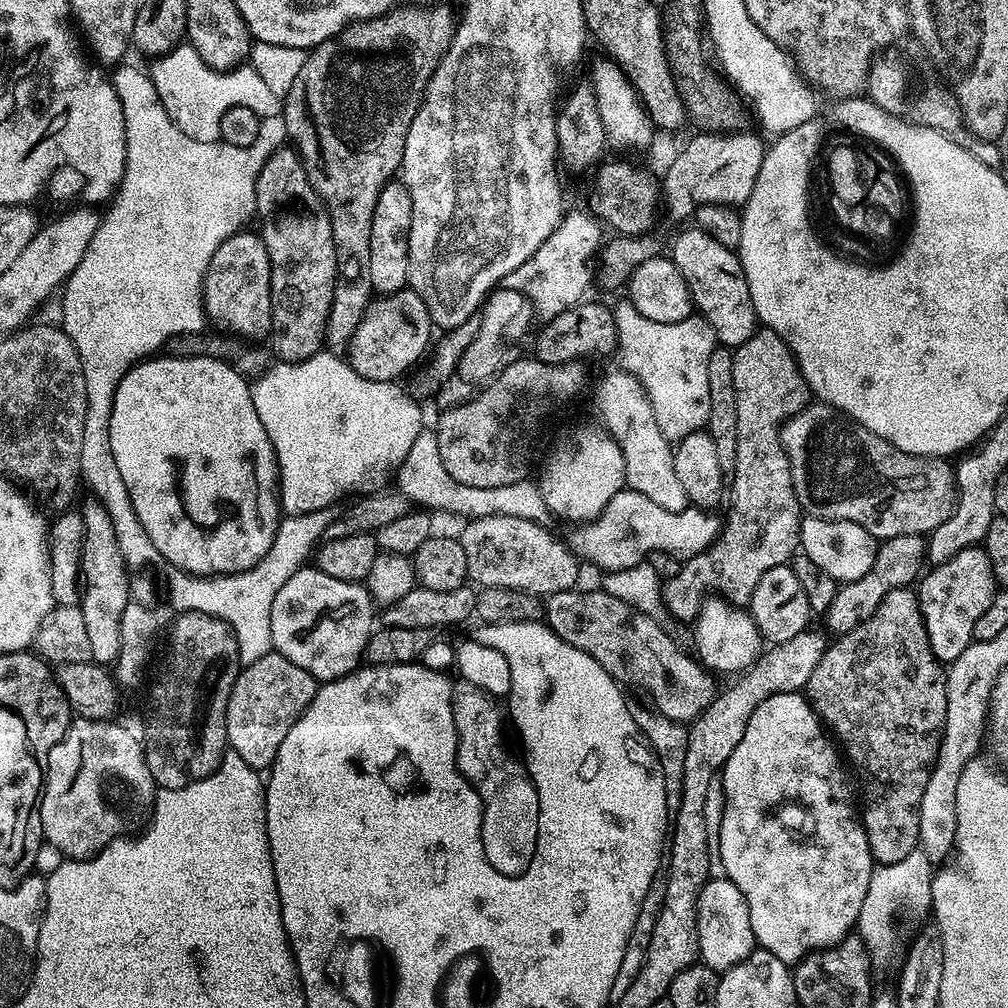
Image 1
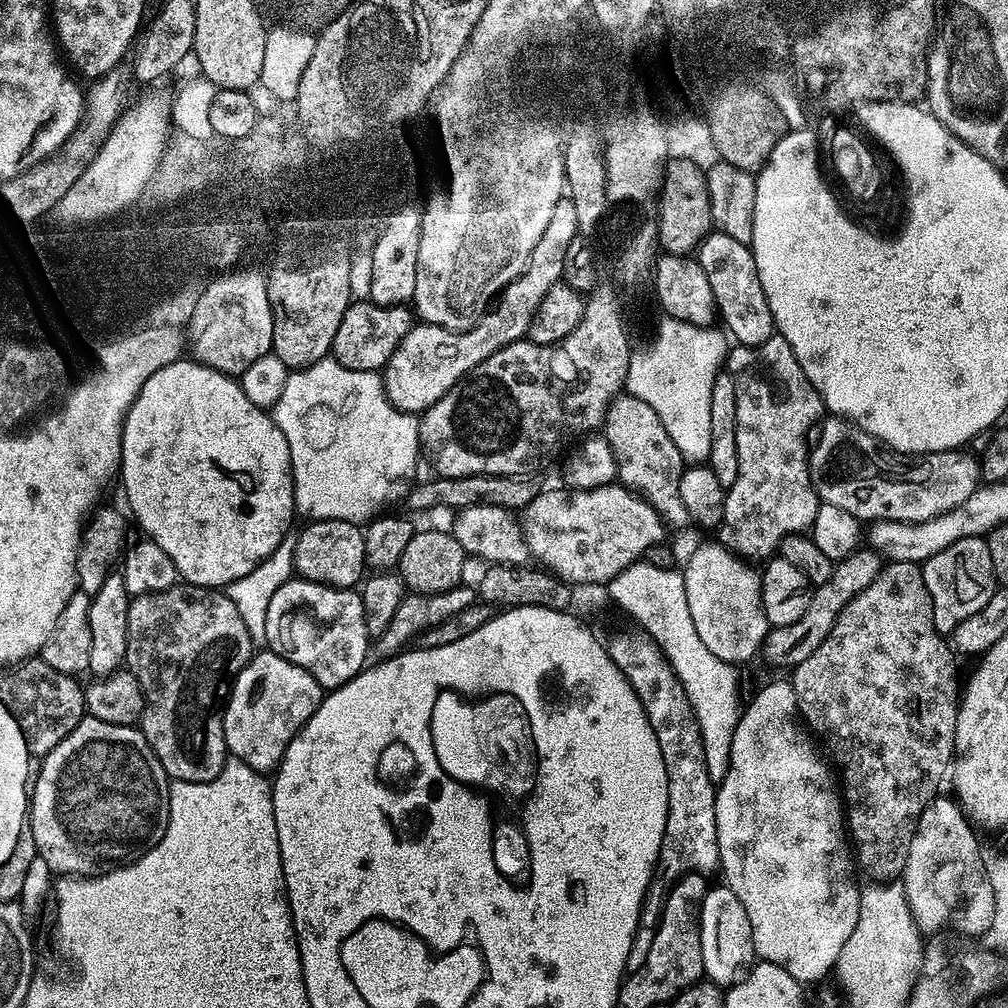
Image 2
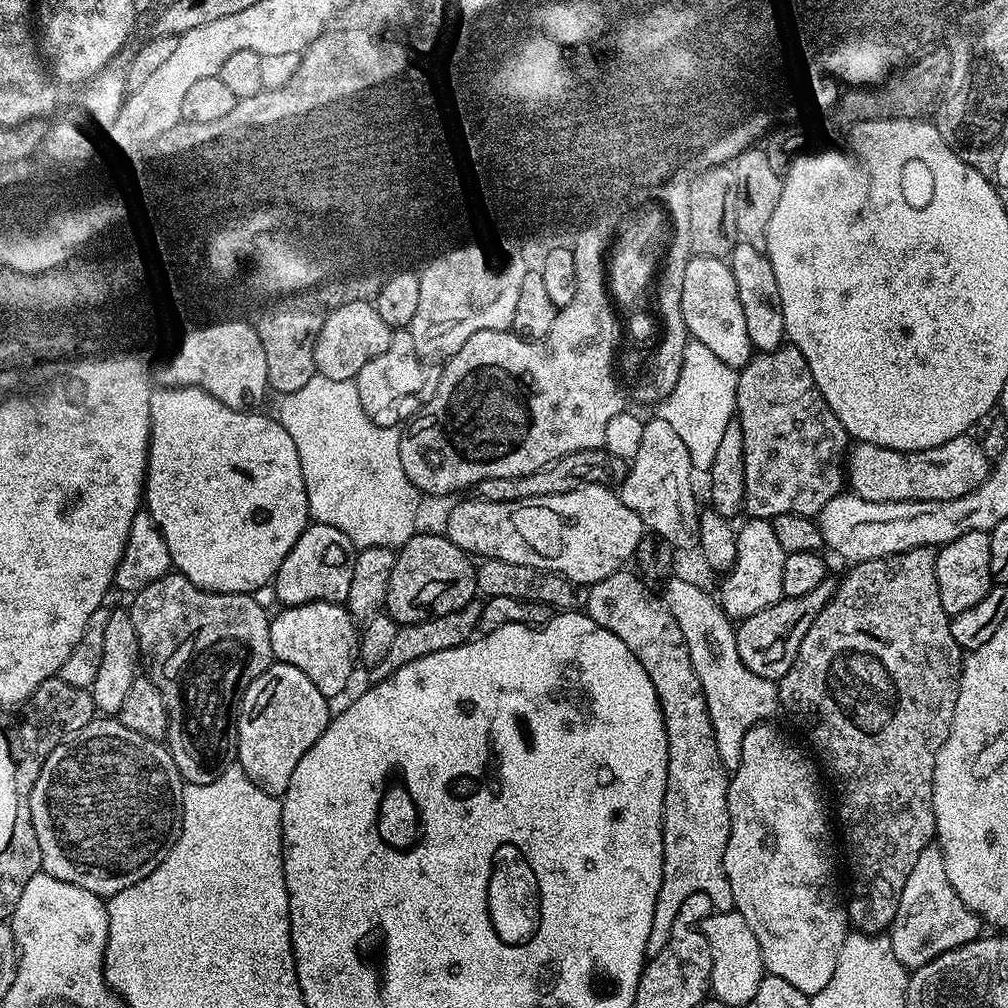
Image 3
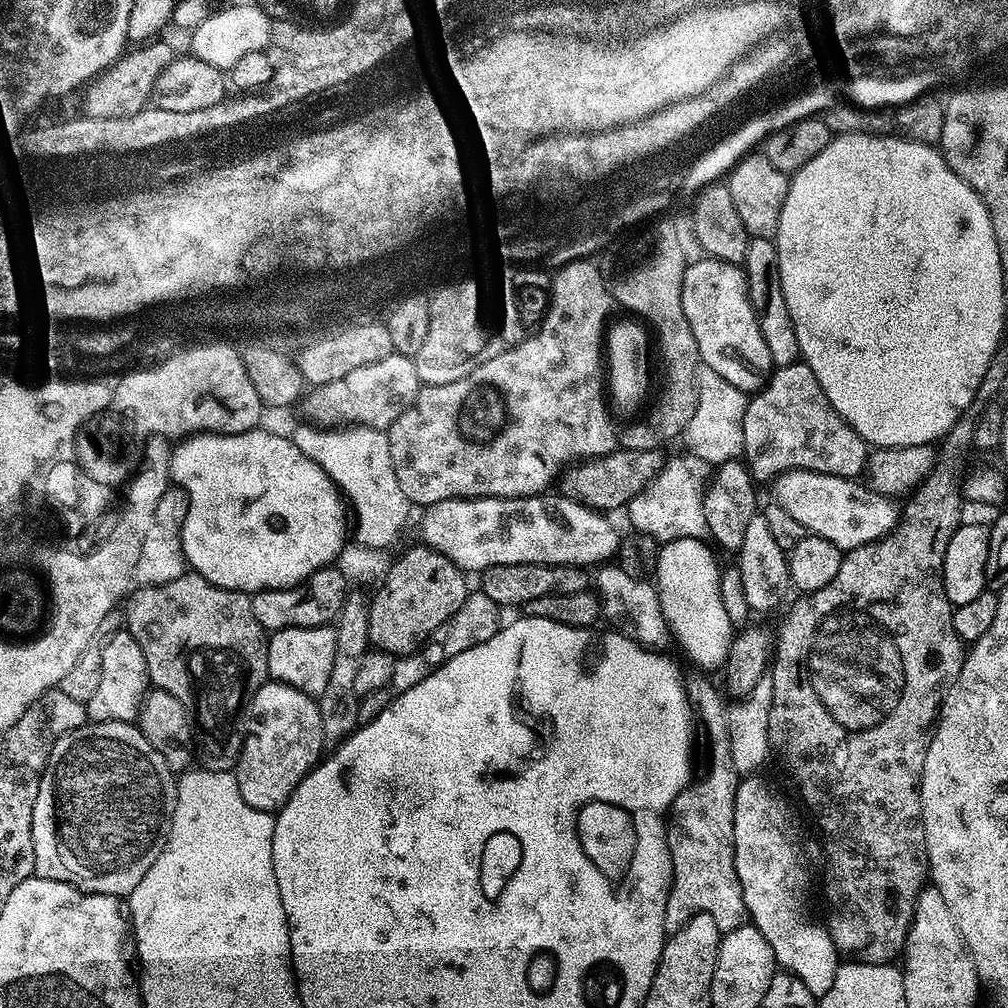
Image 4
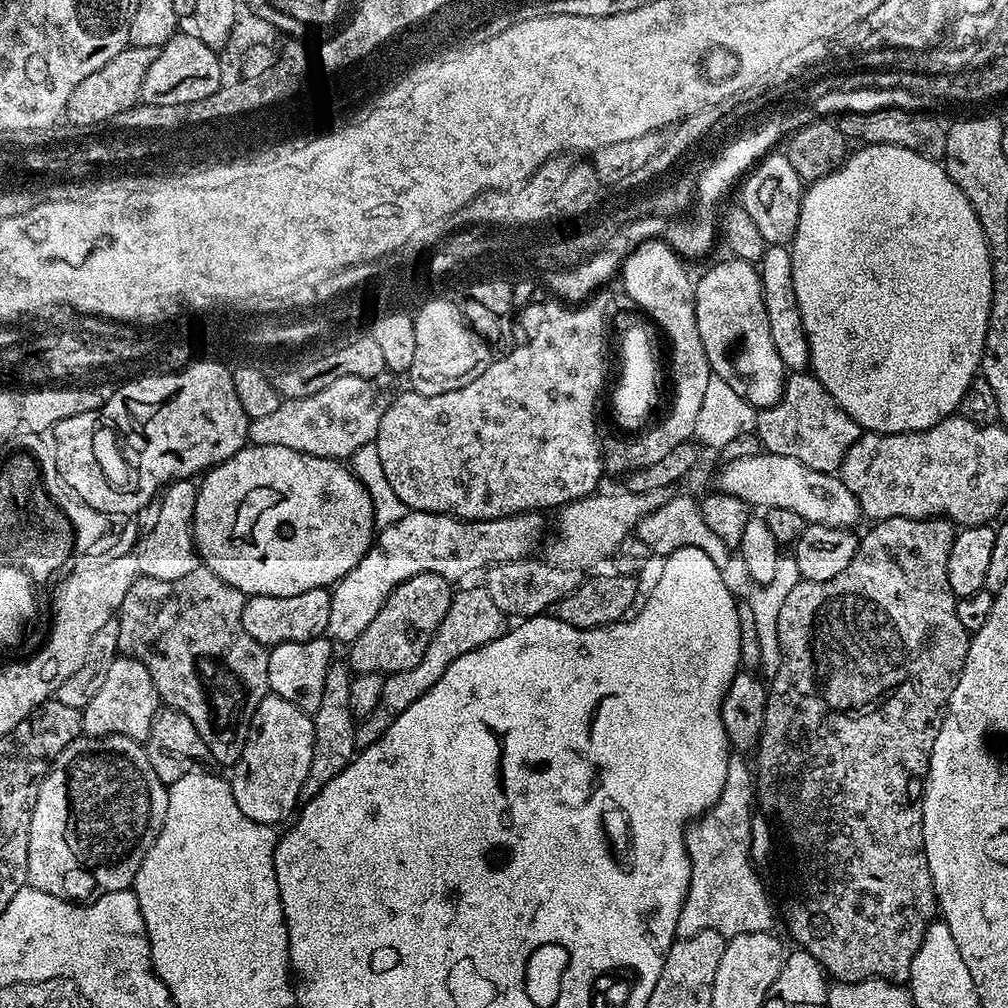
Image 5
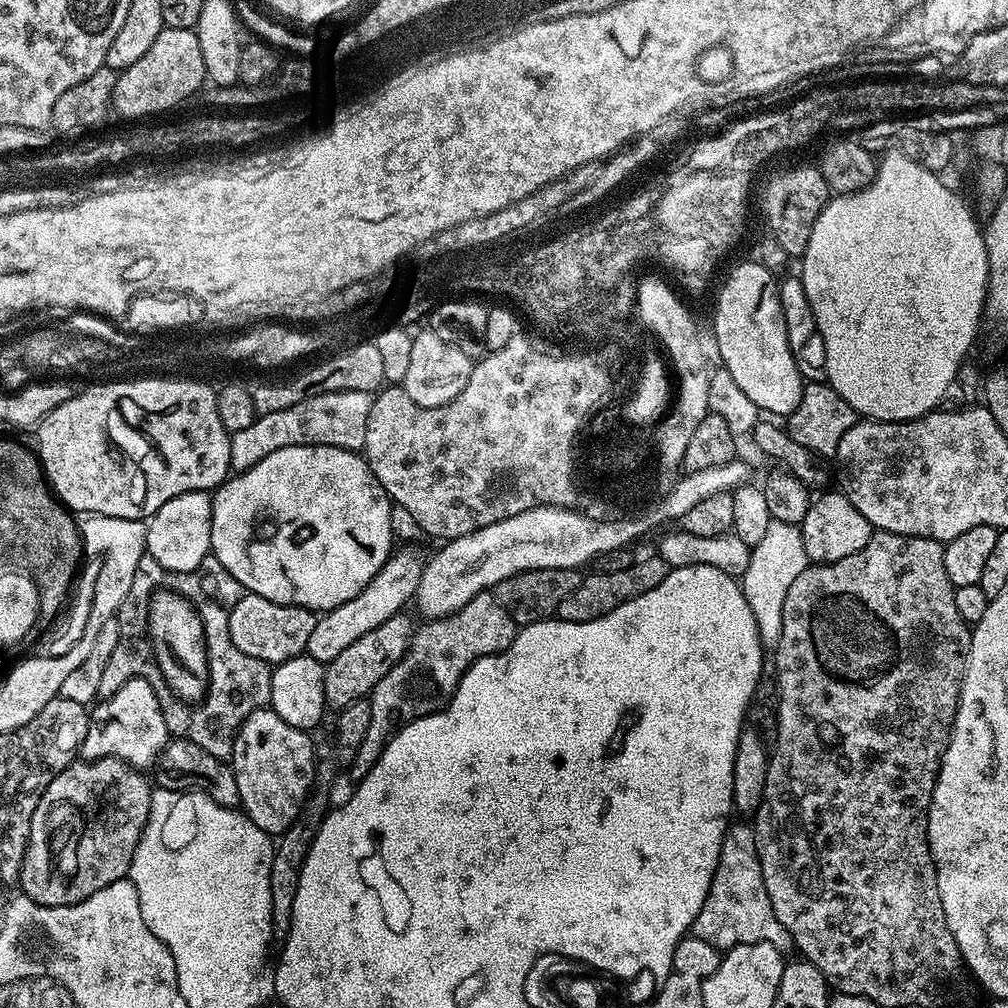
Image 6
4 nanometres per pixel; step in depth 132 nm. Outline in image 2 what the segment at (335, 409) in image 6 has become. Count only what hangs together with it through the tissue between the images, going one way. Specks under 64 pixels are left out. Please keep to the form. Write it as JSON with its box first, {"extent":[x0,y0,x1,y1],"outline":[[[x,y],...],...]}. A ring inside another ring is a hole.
{"extent":[382,322,476,414],"outline":[[[423,322],[413,323],[382,369],[388,401],[399,412],[413,414],[422,414],[434,406],[442,394],[449,392],[471,370],[468,364],[472,365],[472,344],[476,344],[476,340],[468,340],[465,332],[452,332],[449,328]],[[464,356],[468,356],[468,364],[464,364]]]}

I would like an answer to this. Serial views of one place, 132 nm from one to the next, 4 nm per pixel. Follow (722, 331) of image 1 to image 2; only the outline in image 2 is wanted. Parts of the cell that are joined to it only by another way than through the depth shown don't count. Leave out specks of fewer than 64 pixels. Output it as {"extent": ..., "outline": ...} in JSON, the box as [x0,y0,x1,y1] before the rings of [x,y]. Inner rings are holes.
{"extent":[698,231,776,349],"outline":[[[713,231],[698,249],[698,259],[702,270],[710,278],[713,290],[716,291],[718,316],[726,329],[727,335],[736,340],[745,349],[756,348],[766,342],[776,332],[776,323],[770,314],[762,282],[758,278],[756,263],[749,245],[737,242],[725,232]]]}

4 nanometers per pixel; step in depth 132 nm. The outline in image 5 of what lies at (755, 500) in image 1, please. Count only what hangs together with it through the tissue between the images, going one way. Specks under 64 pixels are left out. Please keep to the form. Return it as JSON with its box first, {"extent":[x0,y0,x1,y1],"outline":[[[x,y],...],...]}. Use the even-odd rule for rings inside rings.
{"extent":[754,371,862,473],"outline":[[[811,371],[791,373],[784,381],[782,398],[769,408],[761,408],[756,414],[754,436],[760,439],[759,447],[766,452],[782,454],[810,466],[810,470],[839,473],[846,458],[846,450],[862,435],[860,425],[838,406],[838,402],[822,386]]]}

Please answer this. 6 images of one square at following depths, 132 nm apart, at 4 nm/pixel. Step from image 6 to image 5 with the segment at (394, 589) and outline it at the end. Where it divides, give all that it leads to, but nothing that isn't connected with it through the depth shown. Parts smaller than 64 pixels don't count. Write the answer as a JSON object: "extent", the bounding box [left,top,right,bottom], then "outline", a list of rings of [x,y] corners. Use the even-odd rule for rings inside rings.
{"extent":[320,510,544,650],"outline":[[[410,510],[400,521],[394,522],[394,526],[379,529],[368,553],[358,562],[354,574],[347,576],[337,588],[327,593],[327,616],[322,622],[320,640],[333,650],[343,650],[358,642],[358,634],[362,634],[362,630],[366,630],[366,626],[374,622],[378,610],[382,610],[382,602],[386,602],[386,598],[390,598],[392,591],[402,582],[406,582],[406,578],[414,578],[423,572],[433,572],[449,582],[457,582],[463,576],[472,576],[480,571],[483,573],[491,565],[531,557],[532,550],[539,546],[544,534],[544,516],[543,511],[537,510],[493,520],[459,520],[457,516]]]}

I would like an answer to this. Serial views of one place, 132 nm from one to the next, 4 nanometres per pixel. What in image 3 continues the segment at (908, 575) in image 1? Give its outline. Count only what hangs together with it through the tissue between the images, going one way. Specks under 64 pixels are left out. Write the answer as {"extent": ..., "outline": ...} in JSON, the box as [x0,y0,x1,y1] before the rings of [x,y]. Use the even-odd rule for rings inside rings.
{"extent":[735,578,837,682],"outline":[[[825,578],[817,588],[810,590],[810,594],[789,596],[766,610],[758,610],[758,614],[743,617],[735,625],[736,645],[742,662],[763,680],[779,682],[790,666],[794,666],[802,638],[806,638],[806,630],[810,630],[814,618],[818,618],[820,611],[828,605],[837,587],[835,579]]]}

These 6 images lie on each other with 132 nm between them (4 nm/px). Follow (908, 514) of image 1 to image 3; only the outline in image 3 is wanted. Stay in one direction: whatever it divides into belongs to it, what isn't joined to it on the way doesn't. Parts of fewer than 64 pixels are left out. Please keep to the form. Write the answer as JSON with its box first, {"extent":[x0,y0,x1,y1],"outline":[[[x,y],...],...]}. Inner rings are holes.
{"extent":[846,434,990,502],"outline":[[[965,434],[917,452],[899,452],[877,444],[856,442],[846,452],[846,484],[855,495],[870,502],[887,500],[953,500],[970,494],[990,471],[983,443],[972,444]]]}

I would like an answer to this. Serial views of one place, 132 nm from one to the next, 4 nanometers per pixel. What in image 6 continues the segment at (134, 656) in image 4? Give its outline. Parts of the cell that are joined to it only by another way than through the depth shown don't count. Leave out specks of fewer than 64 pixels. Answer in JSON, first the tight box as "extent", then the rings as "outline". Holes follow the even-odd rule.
{"extent":[79,678,170,770],"outline":[[[142,678],[126,681],[110,699],[100,700],[91,709],[89,729],[79,748],[79,755],[85,760],[113,756],[125,760],[131,768],[148,770],[151,764],[153,767],[159,761],[162,750],[170,739],[164,711],[165,705],[158,702],[154,686],[150,686],[150,682]]]}

